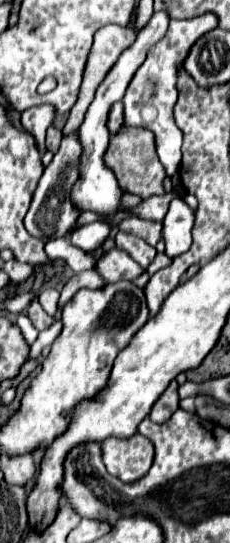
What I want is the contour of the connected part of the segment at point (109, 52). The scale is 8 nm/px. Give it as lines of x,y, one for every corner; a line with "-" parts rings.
105,25
95,33
95,43
93,43
89,63
87,63
87,69
83,75
79,99
71,109
67,125
63,127
65,135
71,135
81,127
83,115
85,115
89,103
93,101
97,87
103,83
103,77
109,73
111,65
119,59
123,49
127,49
133,41
135,41
133,27

